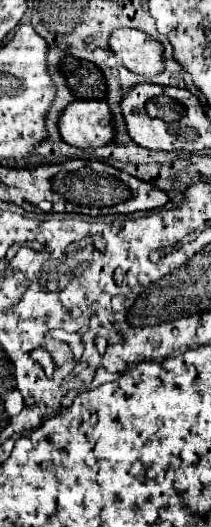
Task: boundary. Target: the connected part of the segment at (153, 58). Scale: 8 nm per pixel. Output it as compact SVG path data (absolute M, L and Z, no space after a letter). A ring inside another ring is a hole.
M139 29L111 31L111 51L121 57L123 65L143 77L153 77L163 71L163 47L151 35Z

